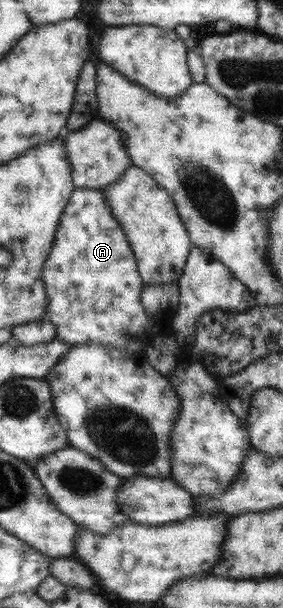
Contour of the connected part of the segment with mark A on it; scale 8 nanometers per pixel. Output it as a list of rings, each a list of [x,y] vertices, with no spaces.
[[[74,188],[62,212],[53,246],[43,265],[47,306],[45,318],[56,328],[57,337],[68,345],[100,343],[143,354],[152,340],[149,317],[140,296],[145,283],[140,277],[132,249],[126,241],[121,225],[112,215],[102,191]]]

